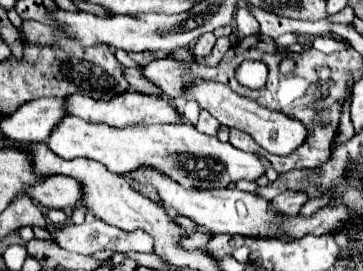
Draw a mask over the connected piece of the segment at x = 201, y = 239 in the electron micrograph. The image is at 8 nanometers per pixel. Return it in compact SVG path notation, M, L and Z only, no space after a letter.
M196 231L196 233L192 233L190 237L186 237L186 239L182 241L182 245L184 245L184 247L204 247L210 239L212 239L212 237L208 237L206 233Z

